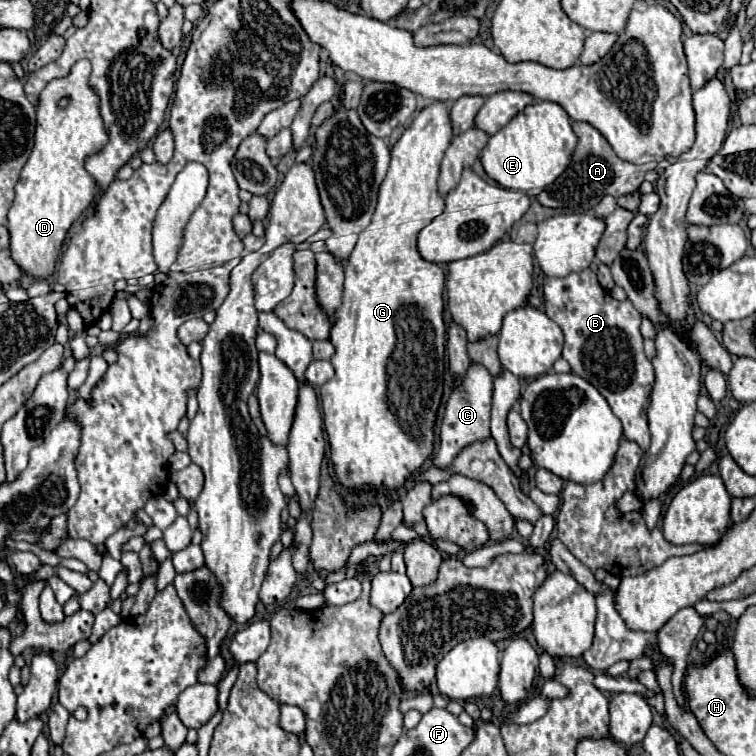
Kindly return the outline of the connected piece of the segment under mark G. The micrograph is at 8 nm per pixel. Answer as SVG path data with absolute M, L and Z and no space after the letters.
M431 102L421 108L401 138L391 146L391 164L383 184L371 224L359 234L359 242L345 264L343 304L331 326L335 356L331 364L335 376L321 386L323 424L331 442L331 460L339 482L347 488L367 486L389 494L403 486L407 476L421 468L433 452L433 424L443 394L443 270L421 258L417 234L445 208L445 198L437 190L439 164L453 140L449 108L445 102Z

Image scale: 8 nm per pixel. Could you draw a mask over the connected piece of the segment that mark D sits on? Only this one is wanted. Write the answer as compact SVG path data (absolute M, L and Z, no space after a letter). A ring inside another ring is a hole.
M79 60L71 66L69 74L59 80L51 80L47 88L39 94L39 104L37 104L37 124L35 124L35 146L31 150L31 156L27 164L21 170L21 178L15 186L15 202L9 210L9 234L11 234L11 256L19 264L19 268L35 278L47 278L53 274L57 256L61 252L63 240L67 236L67 230L71 224L87 210L87 206L95 200L97 196L97 182L95 178L85 170L85 160L99 152L109 136L103 126L103 118L99 114L99 96L97 92L89 86L89 76L91 76L91 62L89 60ZM67 98L69 104L65 108L59 106L59 100Z

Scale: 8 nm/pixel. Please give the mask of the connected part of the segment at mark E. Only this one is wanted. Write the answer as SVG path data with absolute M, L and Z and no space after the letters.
M537 102L517 114L505 128L493 134L483 148L483 168L503 188L511 190L533 190L547 188L553 184L569 166L571 154L577 146L577 136L571 128L569 114L555 102Z

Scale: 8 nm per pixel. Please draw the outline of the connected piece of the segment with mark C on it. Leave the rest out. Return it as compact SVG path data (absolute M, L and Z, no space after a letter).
M471 362L463 378L453 378L451 396L445 404L445 414L439 432L439 448L433 456L435 468L449 468L455 456L473 442L489 438L489 412L491 412L491 394L493 394L493 376L481 364Z

